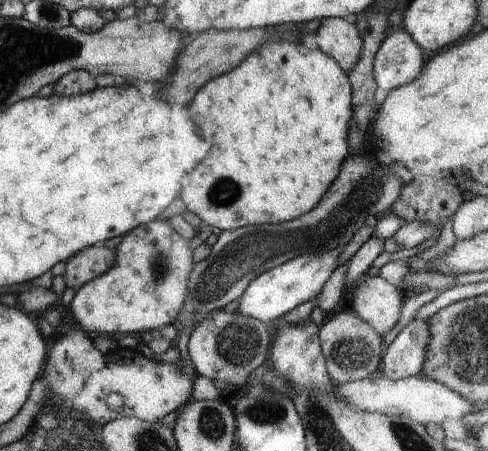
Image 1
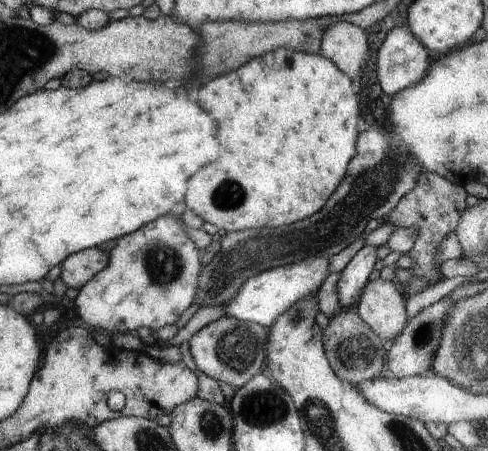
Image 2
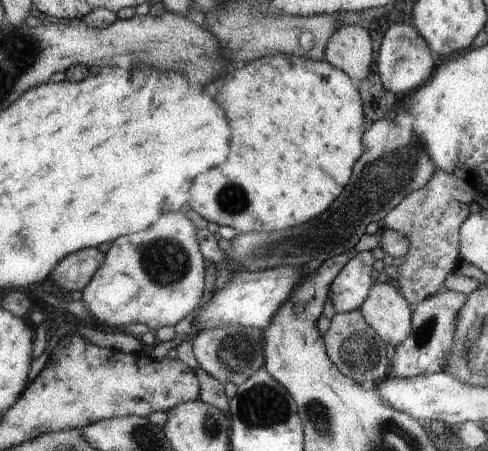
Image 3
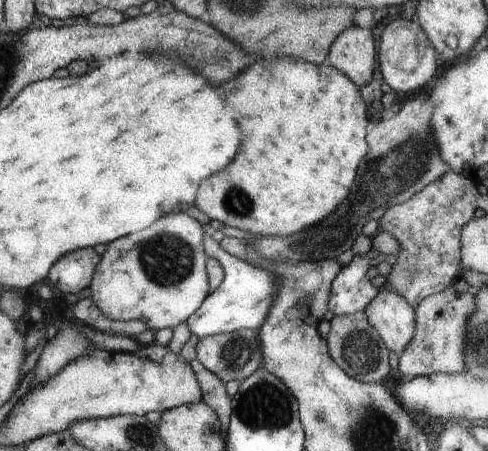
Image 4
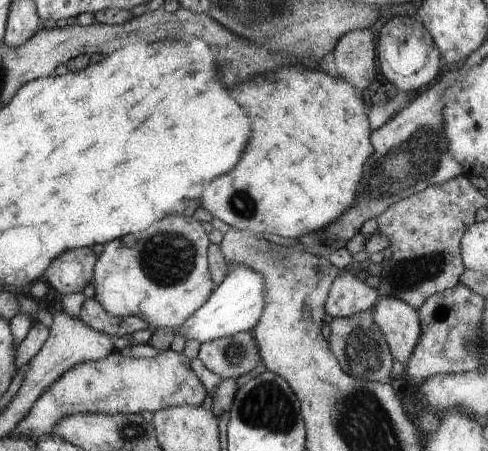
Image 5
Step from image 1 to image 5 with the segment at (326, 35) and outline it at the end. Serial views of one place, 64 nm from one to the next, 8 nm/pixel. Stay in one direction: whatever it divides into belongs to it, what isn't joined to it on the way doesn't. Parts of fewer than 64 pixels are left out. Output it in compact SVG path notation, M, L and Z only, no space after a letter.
M351 30L329 52L329 64L337 78L347 80L359 92L367 90L375 76L375 30Z

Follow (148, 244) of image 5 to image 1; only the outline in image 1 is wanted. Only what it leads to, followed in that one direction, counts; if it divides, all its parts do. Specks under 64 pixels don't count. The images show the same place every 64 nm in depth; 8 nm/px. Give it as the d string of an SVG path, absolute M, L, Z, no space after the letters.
M153 220L125 234L115 248L115 264L105 272L85 282L71 300L73 318L83 330L95 336L115 338L139 330L161 330L181 314L189 296L189 276L193 274L191 242L177 234L167 220Z

